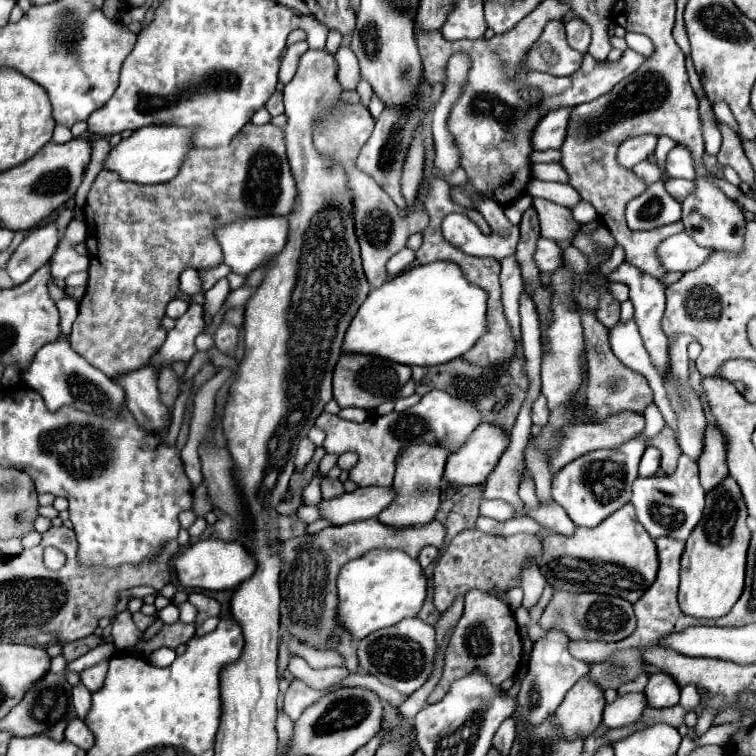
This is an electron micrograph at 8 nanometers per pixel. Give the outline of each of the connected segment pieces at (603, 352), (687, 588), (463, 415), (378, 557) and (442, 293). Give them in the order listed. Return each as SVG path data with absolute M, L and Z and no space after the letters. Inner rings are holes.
M577 308L579 316L581 316L581 326L583 326L583 334L585 334L585 358L587 358L587 386L585 386L585 394L587 394L587 408L597 416L597 420L607 418L613 412L619 410L633 410L633 412L643 412L645 406L649 406L653 402L653 392L647 384L647 380L643 376L639 376L639 372L633 372L631 368L623 366L615 354L611 352L609 346L609 330L595 318L593 312Z
M727 478L719 488L707 492L703 518L695 532L685 542L681 556L681 582L679 582L679 608L693 618L723 618L739 600L745 580L745 556L751 532L745 524L747 508L739 486Z
M443 390L427 392L419 404L407 408L405 412L389 412L385 416L371 416L363 424L341 420L335 414L319 414L315 426L325 432L323 448L329 454L355 452L359 456L357 466L349 472L349 480L357 486L391 486L395 474L395 458L403 446L417 444L441 444L449 452L455 452L463 446L467 436L479 426L479 414L473 406L449 396Z
M375 550L367 556L347 562L337 580L339 592L339 628L351 634L353 640L361 640L375 630L397 624L403 618L417 616L427 596L427 578L417 560L405 552Z
M431 262L427 266L409 268L403 274L395 276L393 280L369 292L367 300L361 304L359 312L353 316L345 332L343 354L379 356L407 366L437 366L463 356L485 334L485 310L487 310L487 292L481 290L479 286L469 284L457 264Z

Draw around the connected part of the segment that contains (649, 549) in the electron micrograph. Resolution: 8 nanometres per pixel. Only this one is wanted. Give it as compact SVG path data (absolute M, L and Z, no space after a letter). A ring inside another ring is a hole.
M625 504L623 508L619 508L619 512L613 512L611 516L607 516L607 520L603 520L603 524L595 528L575 528L571 536L549 532L543 538L543 556L539 562L539 570L555 592L599 592L619 596L629 602L637 602L643 592L653 584L657 568L659 560L655 542L639 524L633 504ZM613 582L623 586L623 596L615 594L615 590L609 590Z

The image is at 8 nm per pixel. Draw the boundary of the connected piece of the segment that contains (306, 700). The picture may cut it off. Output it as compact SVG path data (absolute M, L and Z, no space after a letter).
M295 680L295 682L289 686L287 694L285 694L285 714L287 714L291 720L297 720L297 718L301 716L301 712L303 712L309 704L317 702L323 694L325 694L325 692L315 692L315 690L311 690L311 688L307 688L301 680Z

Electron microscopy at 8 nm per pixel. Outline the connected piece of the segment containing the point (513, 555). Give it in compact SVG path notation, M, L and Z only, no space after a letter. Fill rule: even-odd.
M477 528L463 530L457 534L449 548L439 558L433 572L433 604L439 612L445 612L457 594L465 594L471 588L479 588L483 592L509 590L519 586L521 564L527 558L537 558L541 554L541 538L527 534L513 536L491 536L487 532L479 532Z

